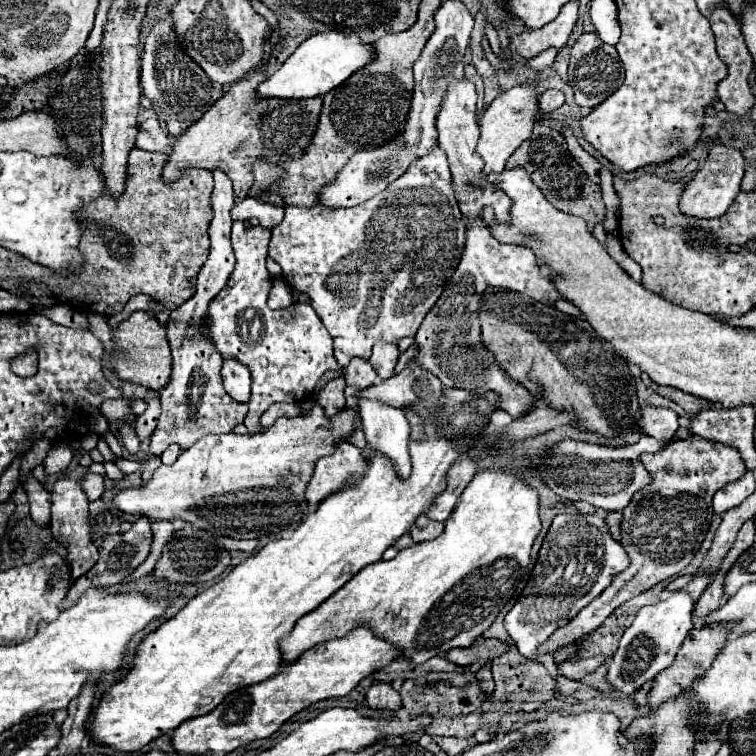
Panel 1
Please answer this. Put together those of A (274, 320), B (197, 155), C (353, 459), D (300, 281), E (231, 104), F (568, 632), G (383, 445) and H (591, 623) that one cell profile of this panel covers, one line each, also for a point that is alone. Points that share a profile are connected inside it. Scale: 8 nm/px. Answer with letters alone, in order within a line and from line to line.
A
B E
C
D
F H
G

